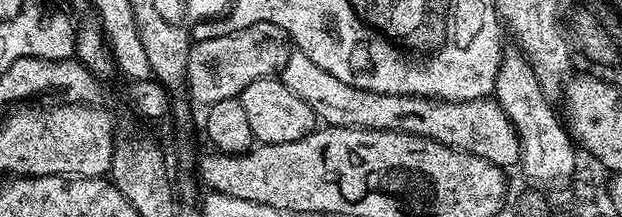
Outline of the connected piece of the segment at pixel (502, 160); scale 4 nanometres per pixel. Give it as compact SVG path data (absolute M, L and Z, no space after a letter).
M298 48L288 54L286 63L278 73L278 79L306 107L313 109L325 126L337 125L350 129L393 129L432 139L452 149L484 157L501 167L516 165L520 160L519 135L517 135L506 111L492 97L479 97L473 101L437 101L434 97L410 95L386 95L374 91L362 91L334 79L318 63L314 63Z

